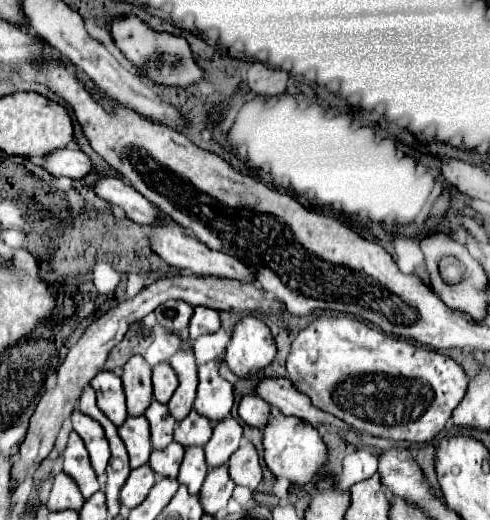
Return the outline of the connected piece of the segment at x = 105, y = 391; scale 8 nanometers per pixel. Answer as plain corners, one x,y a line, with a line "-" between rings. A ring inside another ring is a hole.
99,372
91,380
91,388
97,394
97,406
103,414
115,424
121,426
127,420
127,408
125,408
125,394
121,378
113,372

